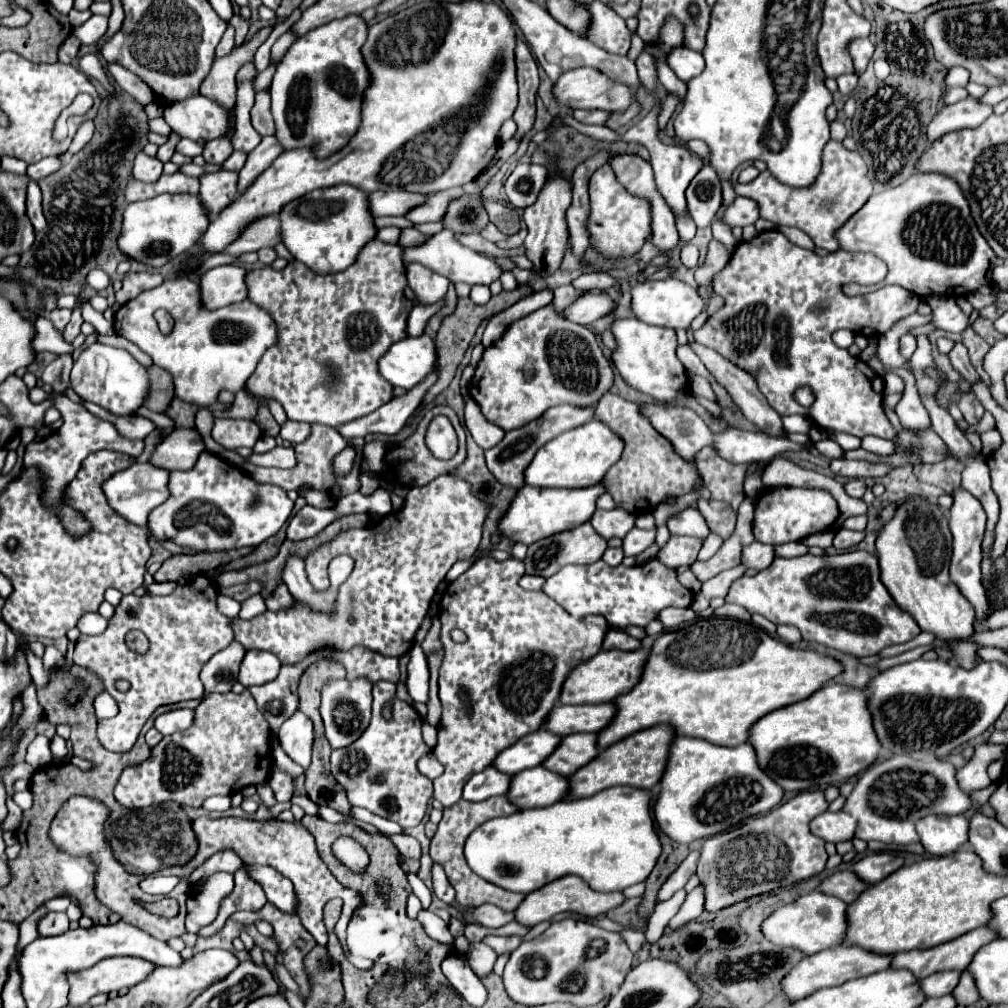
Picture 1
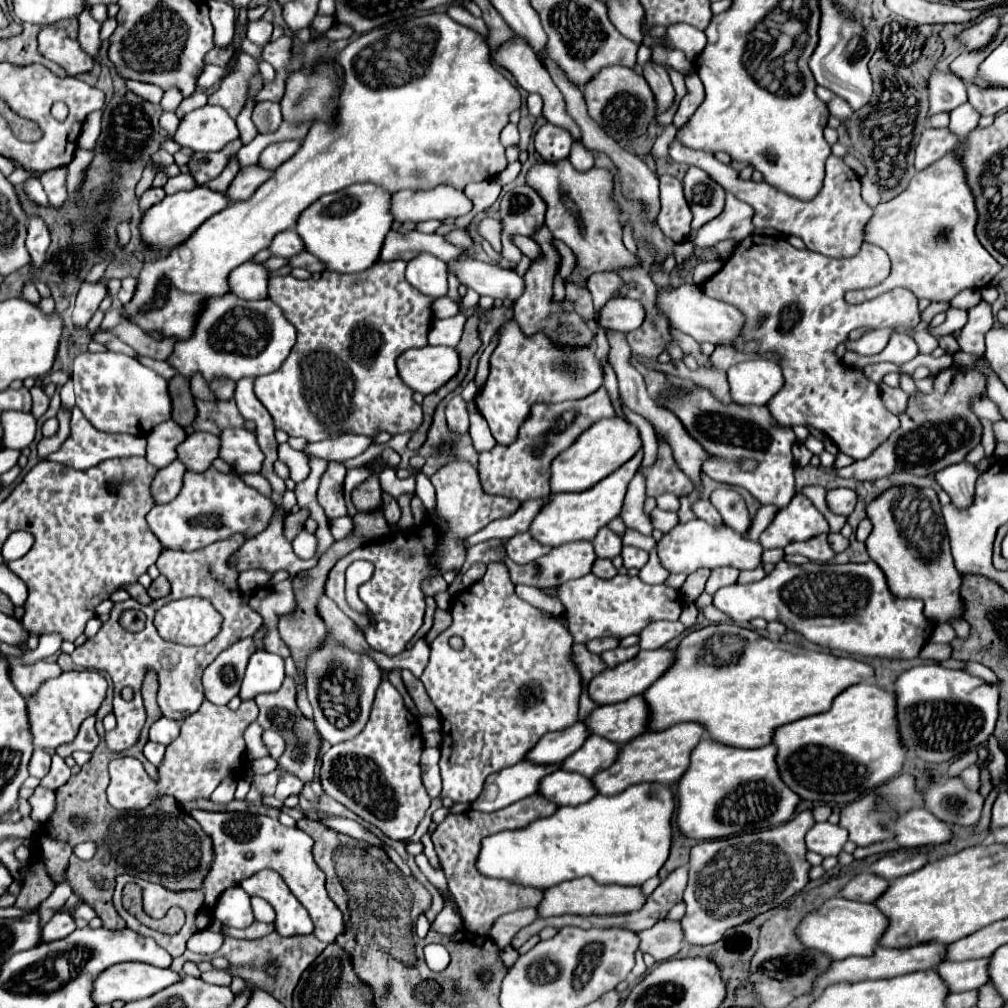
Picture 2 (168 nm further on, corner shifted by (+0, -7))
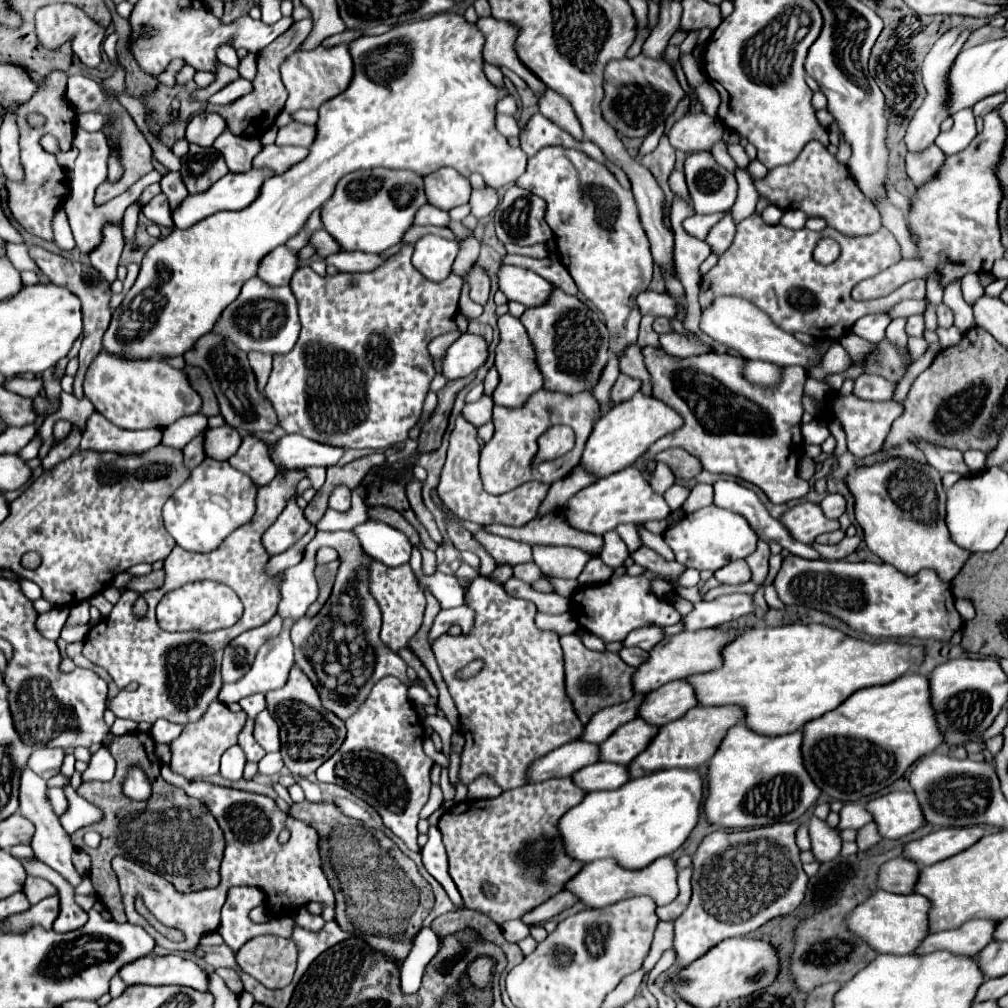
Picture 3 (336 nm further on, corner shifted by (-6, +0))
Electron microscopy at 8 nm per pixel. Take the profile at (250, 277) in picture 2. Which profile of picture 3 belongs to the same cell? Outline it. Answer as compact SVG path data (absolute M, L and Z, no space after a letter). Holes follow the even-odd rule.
M279 246L259 262L257 276L271 286L287 286L297 270L297 252L287 246Z

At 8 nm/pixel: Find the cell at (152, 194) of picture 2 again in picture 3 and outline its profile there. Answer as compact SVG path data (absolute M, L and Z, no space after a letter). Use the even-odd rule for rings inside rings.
M163 192L157 194L153 200L149 200L149 202L143 206L143 214L145 214L151 222L155 222L155 224L159 224L159 226L167 226L167 228L173 226L173 222L171 222L171 208L169 208L167 196L165 196Z

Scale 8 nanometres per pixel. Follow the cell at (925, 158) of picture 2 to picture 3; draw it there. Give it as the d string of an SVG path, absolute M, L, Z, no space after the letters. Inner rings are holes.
M931 144L927 150L919 152L919 156L915 156L915 152L907 154L907 174L915 182L915 186L921 186L937 174L943 160L945 160L943 150Z

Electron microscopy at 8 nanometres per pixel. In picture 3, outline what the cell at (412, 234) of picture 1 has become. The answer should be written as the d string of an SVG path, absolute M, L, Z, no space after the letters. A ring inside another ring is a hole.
M335 252L325 258L327 266L335 266L339 272L369 272L387 262L387 256L365 252Z

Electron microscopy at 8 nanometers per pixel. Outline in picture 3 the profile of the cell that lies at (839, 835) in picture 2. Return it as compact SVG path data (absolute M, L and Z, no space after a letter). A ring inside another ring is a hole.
M811 818L809 820L809 838L811 838L811 852L819 862L829 862L841 852L841 836L839 828L829 826L825 820Z

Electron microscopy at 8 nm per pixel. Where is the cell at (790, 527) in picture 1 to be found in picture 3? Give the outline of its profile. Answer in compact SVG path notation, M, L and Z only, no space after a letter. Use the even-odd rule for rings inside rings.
M799 502L789 508L779 522L789 530L789 534L799 542L813 542L823 532L833 532L839 528L839 520L823 516L823 510L815 502Z

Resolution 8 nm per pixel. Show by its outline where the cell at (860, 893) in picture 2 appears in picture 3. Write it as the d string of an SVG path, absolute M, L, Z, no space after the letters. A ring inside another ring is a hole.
M907 858L887 860L877 872L877 888L893 894L911 894L919 866Z

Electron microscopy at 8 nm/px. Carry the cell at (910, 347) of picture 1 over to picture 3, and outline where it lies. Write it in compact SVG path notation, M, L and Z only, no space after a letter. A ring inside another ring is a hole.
M909 316L907 318L907 336L915 336L915 338L923 338L923 316Z

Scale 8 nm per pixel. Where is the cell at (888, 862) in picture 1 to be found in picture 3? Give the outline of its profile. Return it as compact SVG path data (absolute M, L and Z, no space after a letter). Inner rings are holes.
M965 826L965 828L939 828L915 842L903 846L903 856L915 860L917 864L935 864L961 850L973 846L985 834L983 826Z

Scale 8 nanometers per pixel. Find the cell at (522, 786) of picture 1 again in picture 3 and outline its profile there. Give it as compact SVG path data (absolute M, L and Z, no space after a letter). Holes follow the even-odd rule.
M595 762L589 764L587 768L581 768L579 772L573 772L571 780L575 780L575 784L579 784L579 788L583 788L585 792L595 792L595 790L615 790L623 782L627 782L629 776L627 766L611 762Z

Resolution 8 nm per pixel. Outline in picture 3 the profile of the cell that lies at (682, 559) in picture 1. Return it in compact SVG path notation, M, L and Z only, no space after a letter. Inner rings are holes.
M713 504L693 514L687 514L675 528L665 532L665 542L673 548L675 560L679 564L711 572L723 568L731 560L747 558L749 554L753 554L757 548L757 540L757 534L747 524L747 520L743 520L743 516L735 516L735 512L717 508ZM701 564L705 566L701 568Z

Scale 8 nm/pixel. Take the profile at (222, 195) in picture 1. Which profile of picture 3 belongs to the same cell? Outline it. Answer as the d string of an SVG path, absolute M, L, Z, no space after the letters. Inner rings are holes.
M263 146L263 150L255 156L253 168L271 168L273 174L283 174L293 164L307 156L307 148L293 148L293 146Z

